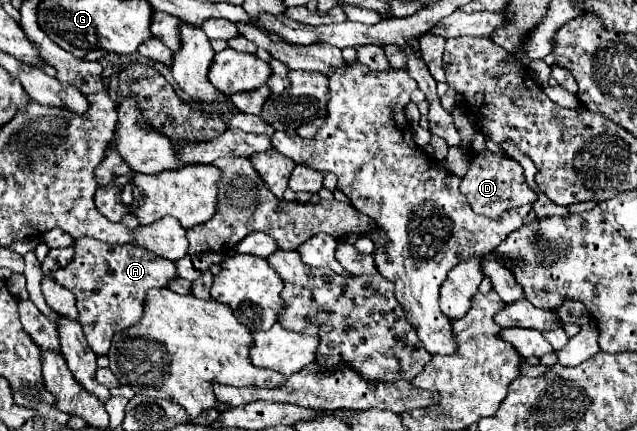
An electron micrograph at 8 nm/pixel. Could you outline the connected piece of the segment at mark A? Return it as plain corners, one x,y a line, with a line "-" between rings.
81,236
75,240
73,248
73,260
65,268
53,270
51,276
57,280
57,284
75,294
79,324
87,344
97,356
105,356
115,332
131,328
143,318
147,292
151,288
167,288
169,282
177,278
177,268
175,262
163,260
145,248
135,248
135,244
107,244

